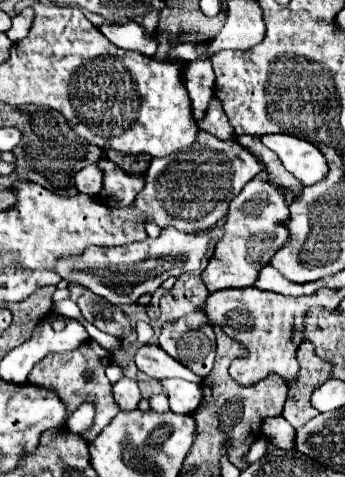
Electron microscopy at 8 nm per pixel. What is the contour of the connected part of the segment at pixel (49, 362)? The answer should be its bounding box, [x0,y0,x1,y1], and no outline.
[29,341,121,441]

